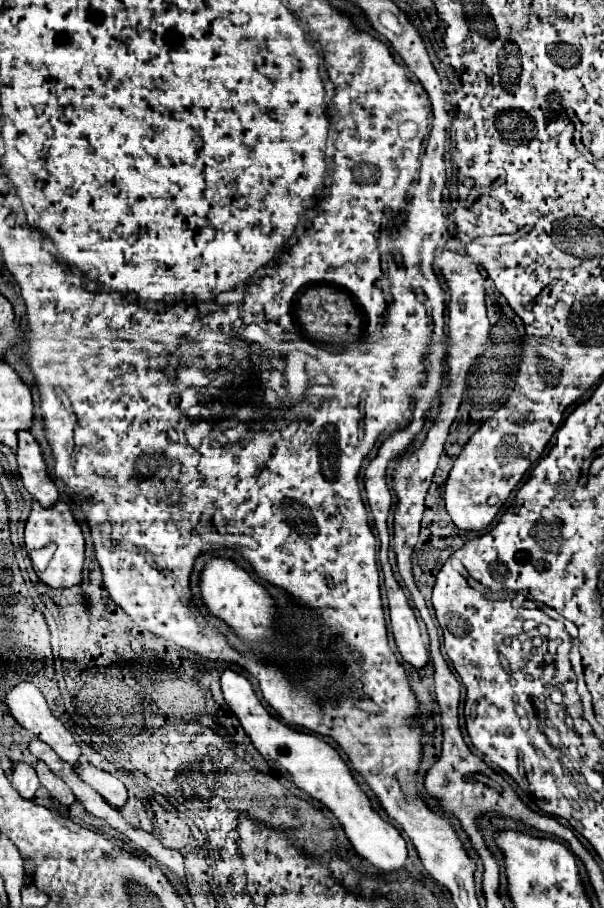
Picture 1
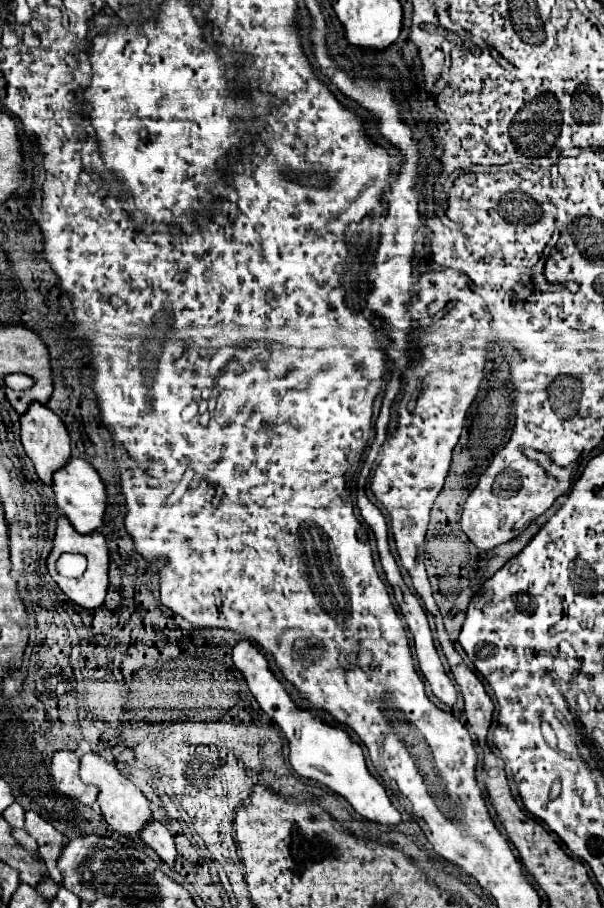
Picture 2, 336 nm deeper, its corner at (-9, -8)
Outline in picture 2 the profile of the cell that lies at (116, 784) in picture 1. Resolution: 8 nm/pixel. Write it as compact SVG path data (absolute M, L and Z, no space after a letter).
M153 819L149 821L149 825L145 825L145 829L141 829L139 837L145 841L145 845L149 845L165 863L173 863L175 861L175 843L171 833L167 831L167 827L163 827L161 821Z

